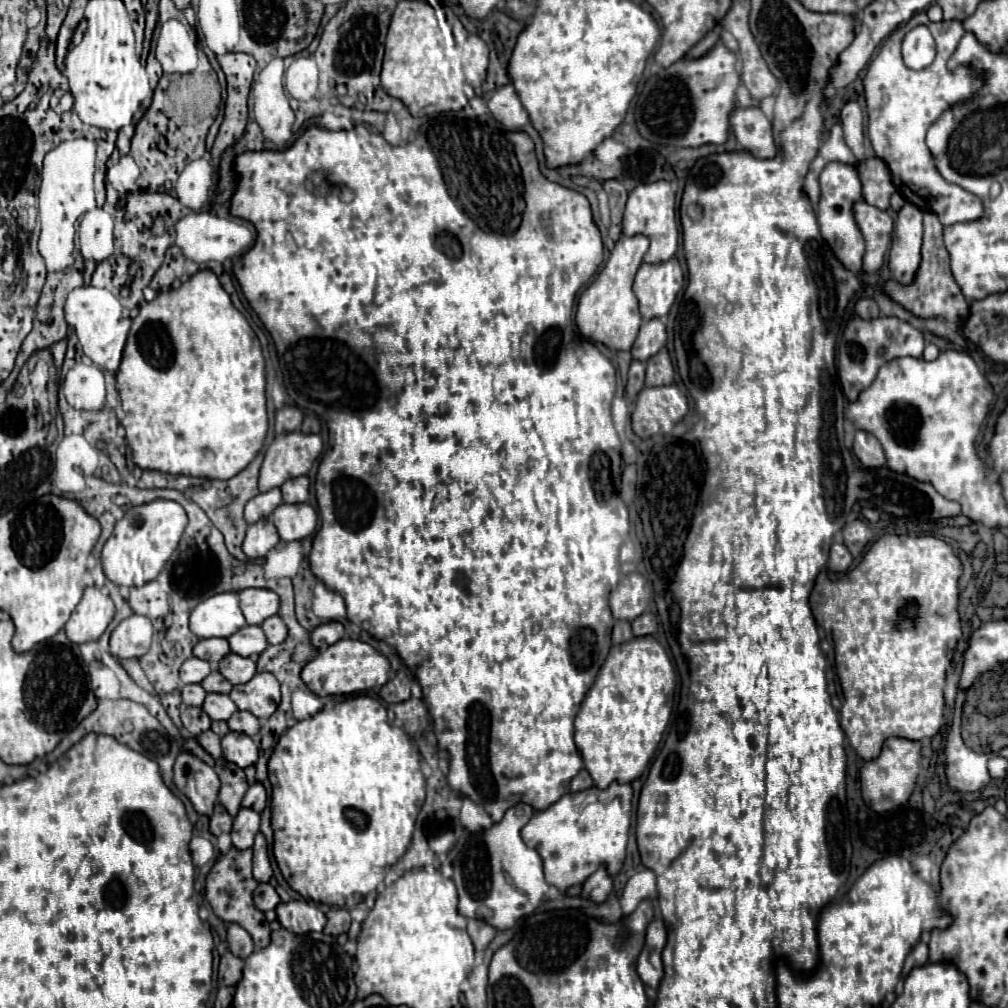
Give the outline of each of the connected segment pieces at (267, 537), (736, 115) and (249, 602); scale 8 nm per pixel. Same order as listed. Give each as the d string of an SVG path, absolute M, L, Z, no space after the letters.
M261 519L249 525L241 549L249 559L257 559L257 557L265 557L265 553L273 549L277 543L279 543L279 535L275 525L271 523L271 519Z
M735 107L731 113L731 129L743 149L755 157L769 159L775 155L775 143L771 135L771 121L759 107Z
M243 589L239 591L239 607L247 625L261 625L265 619L277 615L279 597L271 589Z

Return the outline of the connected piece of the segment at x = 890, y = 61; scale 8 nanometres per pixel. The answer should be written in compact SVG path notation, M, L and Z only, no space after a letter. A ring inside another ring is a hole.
M925 13L925 25L931 29L937 41L937 57L931 67L927 67L925 71L911 71L909 67L905 67L899 55L899 37L895 37L895 33L889 35L877 57L871 61L863 79L869 115L867 133L877 157L883 159L889 167L895 187L907 187L897 189L903 199L923 211L937 213L943 225L953 225L959 221L979 219L983 215L983 204L975 195L947 183L939 175L933 157L925 145L925 133L945 109L973 97L973 93L981 87L981 81L975 77L973 69L959 67L951 71L947 67L947 59L955 53L957 43L965 33L961 21L933 23L927 19Z

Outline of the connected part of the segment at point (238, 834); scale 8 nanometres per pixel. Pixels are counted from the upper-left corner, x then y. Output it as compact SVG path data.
M241 809L239 815L233 819L233 847L235 849L251 849L253 839L259 833L259 815L253 809Z

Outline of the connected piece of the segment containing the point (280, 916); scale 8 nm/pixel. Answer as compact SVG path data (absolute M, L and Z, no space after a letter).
M305 899L281 903L277 905L275 913L277 913L277 921L281 923L281 927L297 935L323 931L327 921L325 913L319 911L317 903Z

